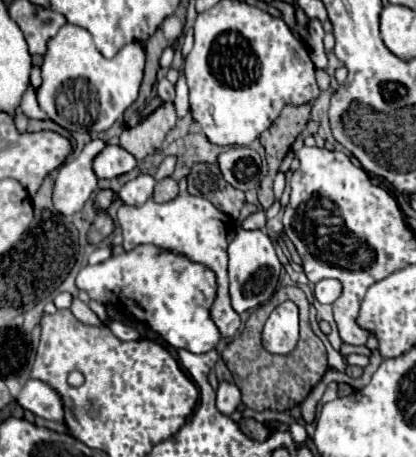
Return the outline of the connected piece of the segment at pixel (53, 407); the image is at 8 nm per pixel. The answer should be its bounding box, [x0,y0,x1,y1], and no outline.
[17,380,65,424]

